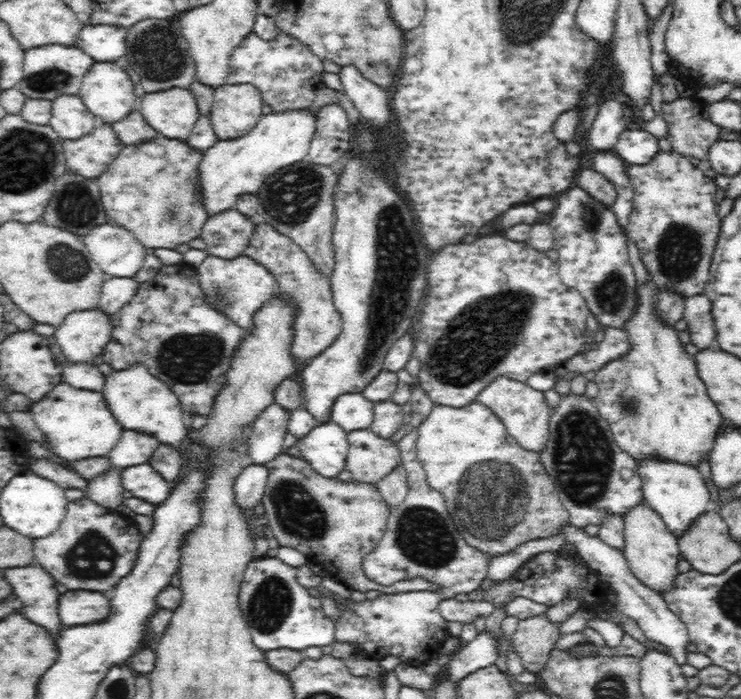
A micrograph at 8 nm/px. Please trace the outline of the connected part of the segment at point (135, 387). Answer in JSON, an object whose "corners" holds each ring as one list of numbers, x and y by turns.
{"corners":[[136,364,128,370,114,370,105,376,105,385,101,392,122,430,148,433,156,437,160,444,173,447,180,445,189,433,189,428,182,421,183,407,180,406,178,397,162,380,148,374,142,364]]}

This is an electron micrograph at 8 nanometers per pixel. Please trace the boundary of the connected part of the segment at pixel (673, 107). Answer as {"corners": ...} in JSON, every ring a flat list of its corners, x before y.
{"corners":[[678,98,662,105,663,118,668,123,667,140,672,151,684,157,700,160,704,167,709,161,710,146,724,131,712,123,707,110,695,100]]}

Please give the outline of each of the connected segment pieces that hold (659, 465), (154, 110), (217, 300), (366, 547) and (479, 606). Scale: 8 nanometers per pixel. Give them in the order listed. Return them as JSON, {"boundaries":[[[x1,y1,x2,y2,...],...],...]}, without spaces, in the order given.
{"boundaries":[[[649,455,637,462,637,469,642,481,643,500,661,516,667,529,677,538,696,522,698,516,711,509,710,490,694,464]],[[184,88,146,93,136,108,160,136,178,141,190,136,201,116,193,92]],[[208,255,196,268,197,277,208,302,235,322,242,329,251,332,255,328,254,316,263,308,271,296,277,294,276,277,252,258,242,255,223,259]],[[280,453,276,458,265,464,270,470,267,478,265,492,262,496,264,508,266,508,266,520,268,527,272,529,279,546,289,546,304,553,310,560,320,565,331,577,339,579,350,589,366,593,369,590,377,590,383,594,400,594,420,590,436,592,438,585,434,585,424,578,412,578,411,580,396,582,391,586,382,586,364,575,363,558,375,549,380,539,385,535,387,518,392,513,392,508,382,499,377,485,364,484,364,482,350,480,348,482,336,477,326,478,318,474,303,458]],[[455,598,450,600,442,600,439,604,441,616,450,622,459,622,463,625,461,641,463,644,470,643,476,639,478,631,474,624,477,618,485,618,492,615,497,609,496,606,487,601,468,601,458,602]]]}

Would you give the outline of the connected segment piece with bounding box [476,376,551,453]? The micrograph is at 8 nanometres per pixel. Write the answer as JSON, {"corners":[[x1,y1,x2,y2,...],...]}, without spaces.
{"corners":[[498,376,480,391,476,401,487,406,504,423,508,434,519,442,520,446,532,452,539,453,544,450,549,438,551,408,542,391,535,390,525,382]]}

